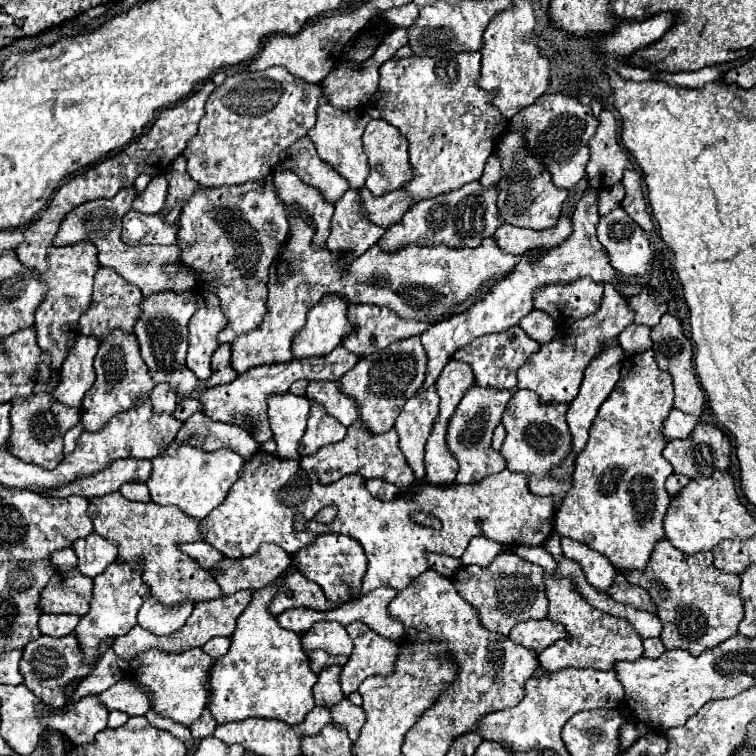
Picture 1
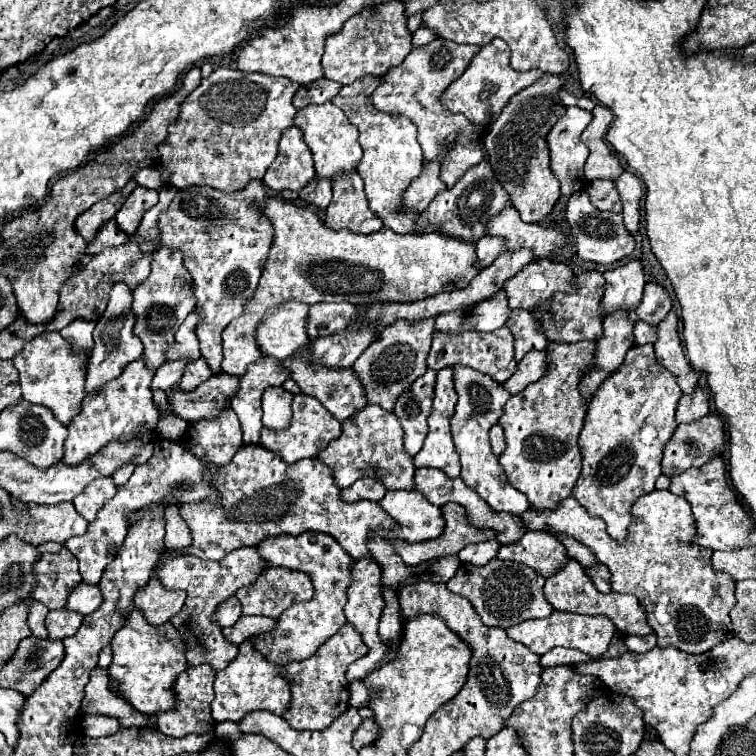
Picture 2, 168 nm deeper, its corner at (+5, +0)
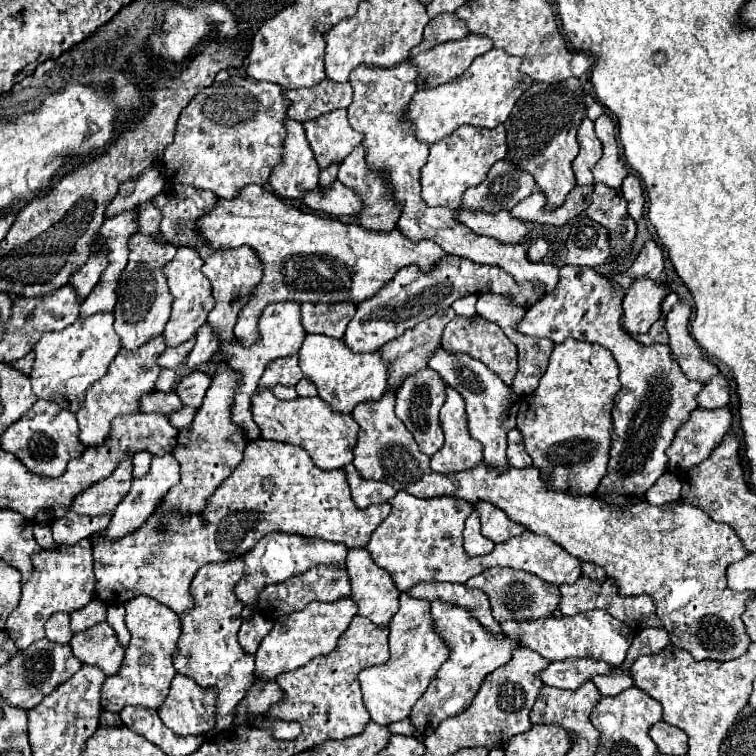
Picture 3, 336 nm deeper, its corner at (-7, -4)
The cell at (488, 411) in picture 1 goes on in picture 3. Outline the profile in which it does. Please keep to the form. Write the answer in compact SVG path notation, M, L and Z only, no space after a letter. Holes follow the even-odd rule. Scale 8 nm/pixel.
M442 347L428 359L428 367L438 371L446 385L454 387L466 401L468 413L468 433L472 439L482 443L482 455L486 467L494 471L508 469L506 461L506 433L516 427L516 413L520 409L522 397L512 391L500 377L496 377L484 363L472 359L466 353L446 353Z

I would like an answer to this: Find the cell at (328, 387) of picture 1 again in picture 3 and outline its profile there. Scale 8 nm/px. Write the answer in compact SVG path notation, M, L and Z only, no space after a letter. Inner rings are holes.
M306 335L298 357L300 369L304 377L316 385L318 397L338 413L350 413L356 405L376 401L386 393L388 363L384 363L378 351L358 355L352 353L342 339L332 339L324 335Z

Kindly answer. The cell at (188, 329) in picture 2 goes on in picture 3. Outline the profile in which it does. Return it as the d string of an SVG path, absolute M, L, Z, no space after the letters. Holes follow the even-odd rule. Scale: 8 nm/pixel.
M196 337L188 339L186 343L182 343L182 345L174 347L174 349L166 349L166 351L158 357L158 365L160 365L160 367L166 367L166 369L176 369L180 363L184 363L184 359L188 357L188 353L192 351L194 341L196 341Z

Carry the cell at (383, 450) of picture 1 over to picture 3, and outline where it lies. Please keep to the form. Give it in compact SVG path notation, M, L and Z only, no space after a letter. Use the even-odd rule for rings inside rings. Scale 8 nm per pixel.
M388 391L382 399L372 403L362 403L352 411L354 421L360 425L358 441L354 447L354 461L352 465L358 469L362 479L384 481L392 485L396 491L406 491L414 497L438 497L438 495L452 495L470 503L488 501L500 507L512 521L522 523L532 533L546 535L558 545L562 545L570 555L600 565L606 575L616 583L618 595L650 595L656 607L656 615L660 617L664 629L670 635L670 643L674 647L686 649L696 661L702 659L716 659L716 661L730 661L746 653L750 645L750 637L746 635L744 623L740 615L746 611L746 599L750 593L732 591L726 585L726 567L742 557L748 555L742 541L734 533L732 527L726 523L716 523L708 517L708 513L700 511L700 507L684 505L682 501L666 503L666 505L650 505L648 501L640 501L632 507L616 509L606 505L602 499L590 497L570 497L560 491L548 491L546 485L540 481L540 471L534 467L516 469L508 467L506 473L498 475L494 469L488 469L484 463L474 467L472 471L452 473L452 475L438 475L430 469L430 459L424 455L414 437L406 431L404 423L394 413L394 395Z

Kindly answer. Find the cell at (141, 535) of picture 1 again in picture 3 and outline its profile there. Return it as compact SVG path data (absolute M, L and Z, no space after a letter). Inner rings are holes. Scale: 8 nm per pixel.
M124 459L110 477L78 493L70 509L82 515L110 513L110 509L116 509L120 499L124 499L124 495L128 493L130 481L132 481L132 461Z

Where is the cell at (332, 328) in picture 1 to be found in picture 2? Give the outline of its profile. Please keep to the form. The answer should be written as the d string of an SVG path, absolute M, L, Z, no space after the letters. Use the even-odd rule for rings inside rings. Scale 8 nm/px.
M288 301L282 307L268 311L256 329L256 345L262 353L276 359L288 359L296 347L308 343L306 327L308 305L298 301Z

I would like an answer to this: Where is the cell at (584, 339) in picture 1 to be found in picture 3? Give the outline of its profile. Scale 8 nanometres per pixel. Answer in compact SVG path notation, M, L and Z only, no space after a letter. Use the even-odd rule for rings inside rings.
M648 241L644 245L644 249L640 251L638 259L634 261L634 265L624 273L626 277L630 277L632 281L636 279L652 279L652 281L662 281L660 275L664 271L664 255L662 249L658 247L656 241Z

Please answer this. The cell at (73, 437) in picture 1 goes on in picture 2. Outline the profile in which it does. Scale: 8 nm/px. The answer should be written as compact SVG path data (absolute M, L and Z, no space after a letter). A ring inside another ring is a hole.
M58 331L44 333L26 341L22 351L12 359L20 375L20 385L24 393L22 397L30 403L46 405L48 409L52 409L56 419L60 419L60 423L68 425L70 419L74 419L80 413L80 403L86 395L84 381L88 359L90 353L72 351L72 345Z

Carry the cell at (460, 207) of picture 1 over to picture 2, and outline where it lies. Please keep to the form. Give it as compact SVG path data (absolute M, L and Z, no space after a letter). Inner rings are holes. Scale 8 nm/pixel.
M484 159L482 163L466 171L466 175L460 177L454 187L438 193L436 199L430 203L430 207L420 215L420 223L440 225L442 231L448 231L448 235L478 241L484 235L484 219L490 219L492 215L496 215L496 211L502 211L508 201L510 195L498 183L490 163Z

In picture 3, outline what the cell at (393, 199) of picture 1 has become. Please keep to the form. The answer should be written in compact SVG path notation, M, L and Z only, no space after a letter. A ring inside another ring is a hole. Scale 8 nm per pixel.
M472 125L458 127L448 139L430 145L428 163L422 169L422 199L430 207L458 209L462 193L484 181L488 169L506 157L506 131L504 127L480 129Z

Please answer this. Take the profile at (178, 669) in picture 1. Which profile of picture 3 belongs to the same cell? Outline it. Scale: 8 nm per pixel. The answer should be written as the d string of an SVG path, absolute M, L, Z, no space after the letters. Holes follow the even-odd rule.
M138 595L132 601L126 601L124 607L126 627L132 639L126 649L120 671L112 677L106 677L106 683L102 687L102 709L114 713L118 713L126 705L158 709L168 695L172 677L176 675L172 659L176 655L180 639L180 617L172 609L146 595Z

